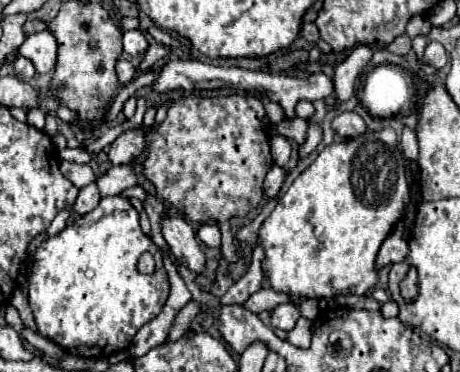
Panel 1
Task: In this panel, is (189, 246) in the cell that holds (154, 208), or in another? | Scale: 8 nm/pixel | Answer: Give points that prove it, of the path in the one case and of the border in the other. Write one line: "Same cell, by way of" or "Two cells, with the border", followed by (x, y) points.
Two cells, with the border (166, 211), (164, 212), (163, 218), (161, 219), (160, 226), (161, 233), (163, 234), (163, 237), (165, 238), (167, 245), (169, 246), (169, 250)

